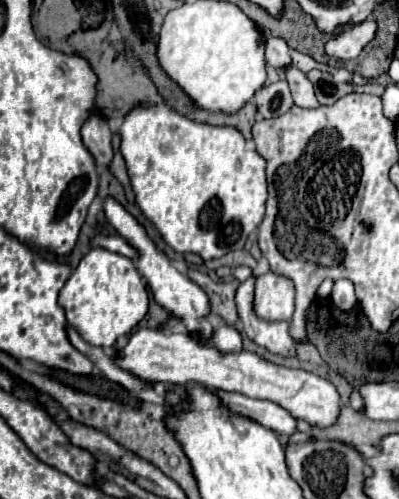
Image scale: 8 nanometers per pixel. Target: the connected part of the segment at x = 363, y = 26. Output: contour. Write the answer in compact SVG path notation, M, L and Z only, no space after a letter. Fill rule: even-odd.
M367 18L361 24L349 24L339 34L333 34L325 42L325 54L337 60L351 60L361 54L361 50L375 38L377 22L373 18Z

